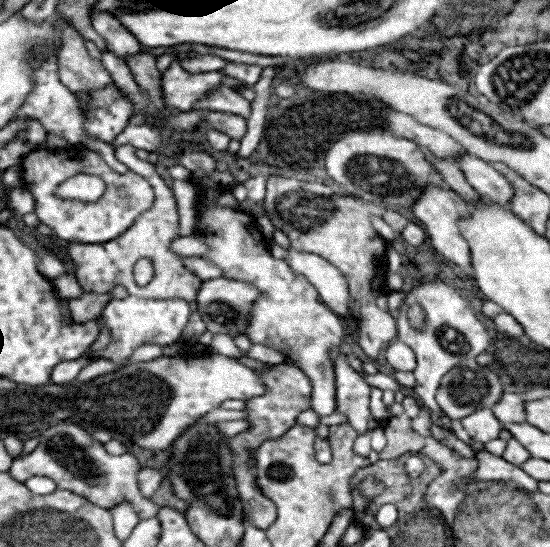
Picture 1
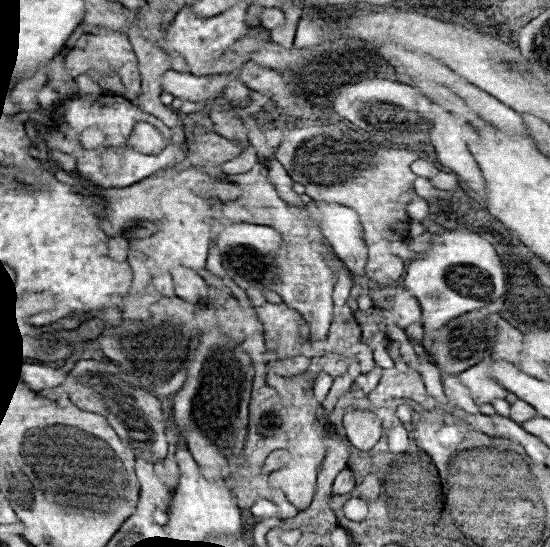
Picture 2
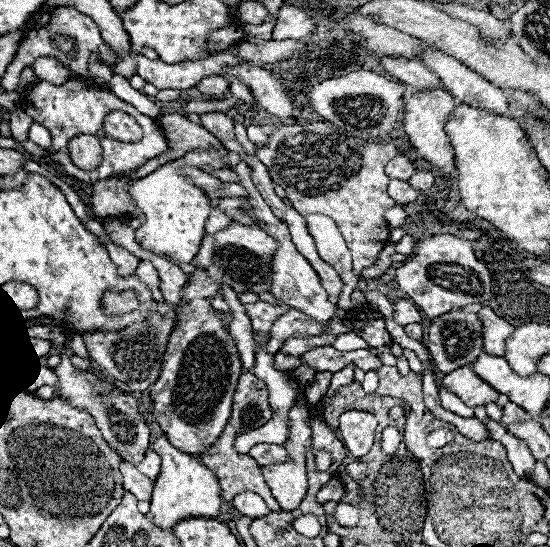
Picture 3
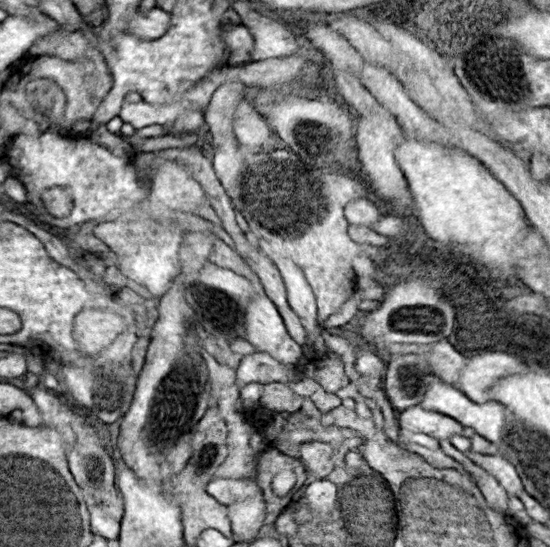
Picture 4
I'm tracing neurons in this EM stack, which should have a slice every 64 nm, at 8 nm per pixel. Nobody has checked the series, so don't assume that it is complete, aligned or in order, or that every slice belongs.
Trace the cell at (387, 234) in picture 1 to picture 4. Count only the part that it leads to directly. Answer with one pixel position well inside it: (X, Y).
(361, 235)

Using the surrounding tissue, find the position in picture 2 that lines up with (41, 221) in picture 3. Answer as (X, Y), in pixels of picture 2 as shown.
(67, 226)

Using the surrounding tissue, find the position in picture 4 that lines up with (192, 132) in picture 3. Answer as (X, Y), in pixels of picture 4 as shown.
(161, 168)

